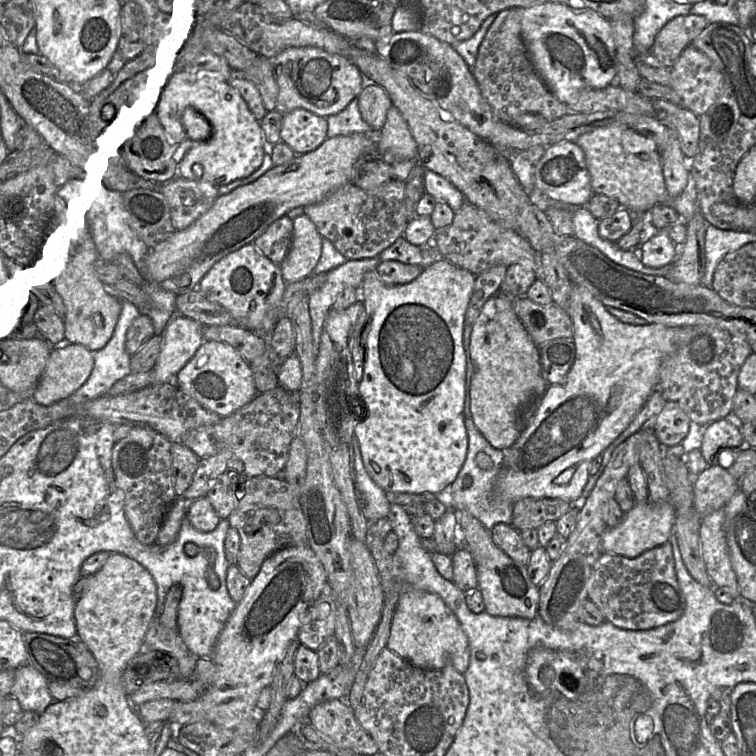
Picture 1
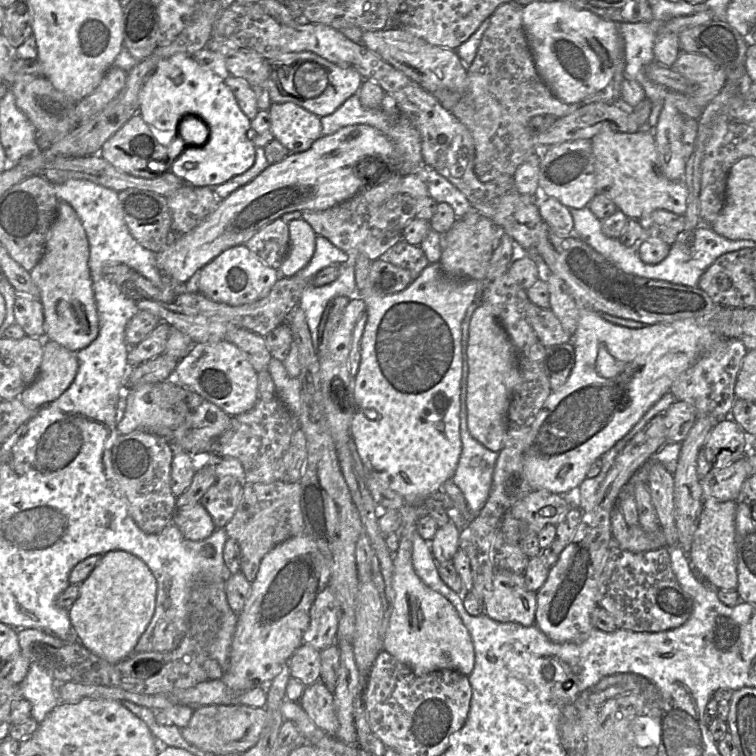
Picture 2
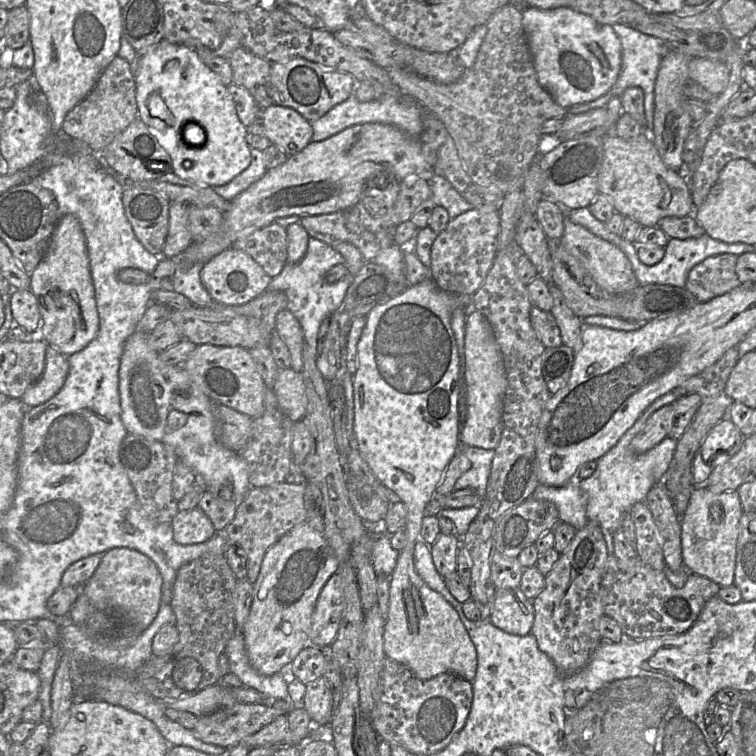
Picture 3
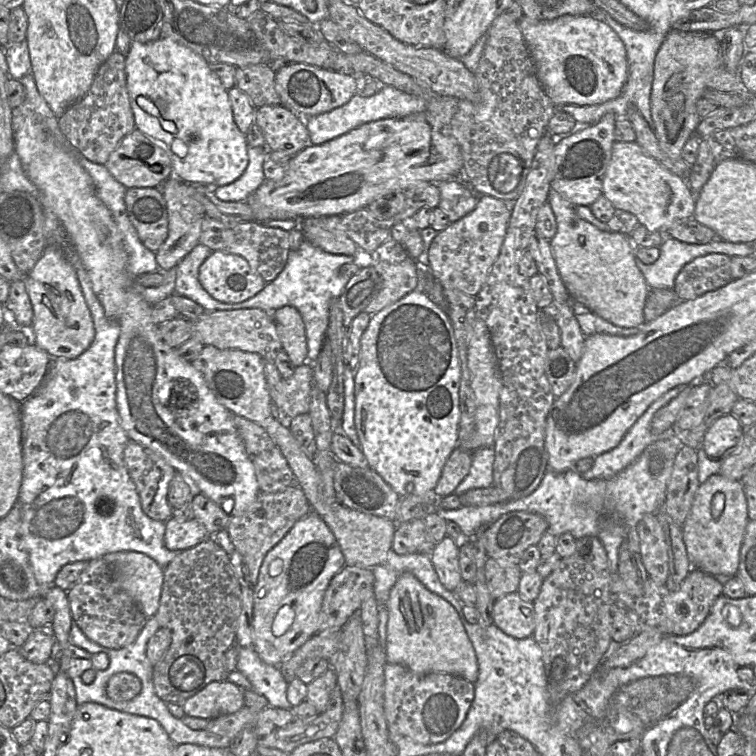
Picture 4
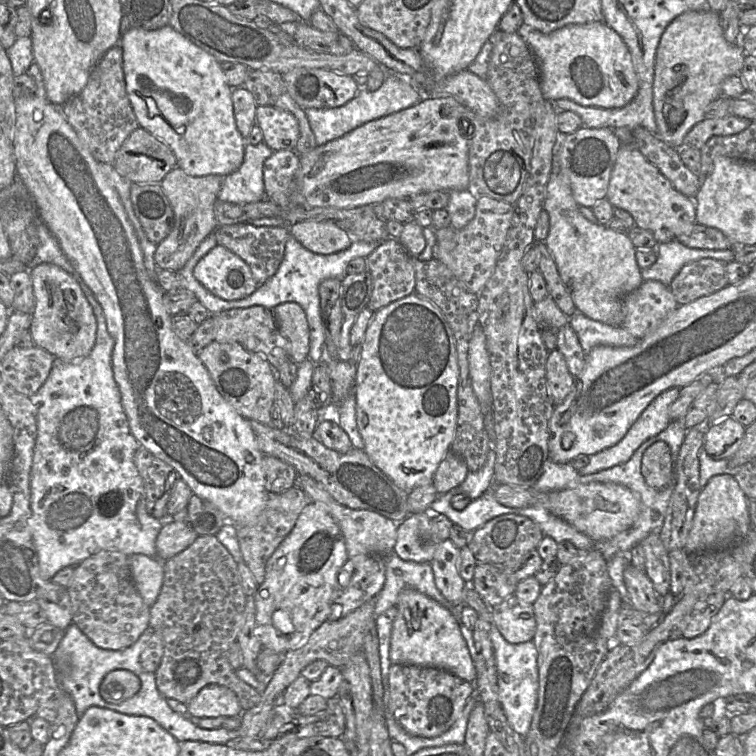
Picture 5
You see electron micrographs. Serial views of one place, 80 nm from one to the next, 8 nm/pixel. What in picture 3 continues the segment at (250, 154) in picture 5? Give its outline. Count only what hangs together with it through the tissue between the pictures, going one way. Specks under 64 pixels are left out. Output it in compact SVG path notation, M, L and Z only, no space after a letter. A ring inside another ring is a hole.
M250 148L250 165L225 185L213 187L214 192L226 201L232 201L241 192L258 181L266 172L263 152Z

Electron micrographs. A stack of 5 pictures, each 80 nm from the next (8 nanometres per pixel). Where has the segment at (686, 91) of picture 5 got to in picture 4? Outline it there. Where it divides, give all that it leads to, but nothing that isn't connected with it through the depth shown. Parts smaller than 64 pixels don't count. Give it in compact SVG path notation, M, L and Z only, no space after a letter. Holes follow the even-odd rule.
M673 29L664 39L654 61L651 116L659 146L670 158L681 158L685 143L695 134L701 120L696 109L697 101L703 97L708 81L720 67L723 67L722 52L713 33Z

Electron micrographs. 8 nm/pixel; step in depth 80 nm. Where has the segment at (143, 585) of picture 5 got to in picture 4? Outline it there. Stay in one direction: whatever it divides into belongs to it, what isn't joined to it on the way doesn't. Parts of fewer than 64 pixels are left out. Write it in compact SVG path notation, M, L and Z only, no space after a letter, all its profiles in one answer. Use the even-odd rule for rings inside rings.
M121 551L105 558L113 568L116 581L148 618L154 617L164 582L164 568L148 555L136 551Z

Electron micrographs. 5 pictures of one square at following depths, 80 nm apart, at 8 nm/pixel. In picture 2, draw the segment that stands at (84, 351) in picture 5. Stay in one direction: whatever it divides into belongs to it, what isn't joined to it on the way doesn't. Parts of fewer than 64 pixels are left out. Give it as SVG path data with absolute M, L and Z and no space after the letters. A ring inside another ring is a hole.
M59 201L56 218L48 232L45 252L30 275L40 291L45 334L71 351L87 347L99 334L89 257L88 238L77 213L70 204Z

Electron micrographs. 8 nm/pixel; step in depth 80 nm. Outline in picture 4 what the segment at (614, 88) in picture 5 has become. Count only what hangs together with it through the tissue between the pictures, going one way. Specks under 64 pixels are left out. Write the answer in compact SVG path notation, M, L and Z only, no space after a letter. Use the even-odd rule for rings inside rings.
M564 15L551 21L537 21L523 16L519 26L537 78L555 106L601 104L621 94L628 77L626 49L600 17Z

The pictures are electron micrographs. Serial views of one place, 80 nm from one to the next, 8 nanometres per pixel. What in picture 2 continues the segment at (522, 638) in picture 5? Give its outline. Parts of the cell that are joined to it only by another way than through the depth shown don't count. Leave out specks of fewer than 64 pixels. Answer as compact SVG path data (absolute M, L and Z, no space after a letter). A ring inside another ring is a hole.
M494 566L492 590L484 599L483 613L498 622L515 622L523 626L531 626L535 624L536 607L536 592L526 588L524 574L496 570Z

